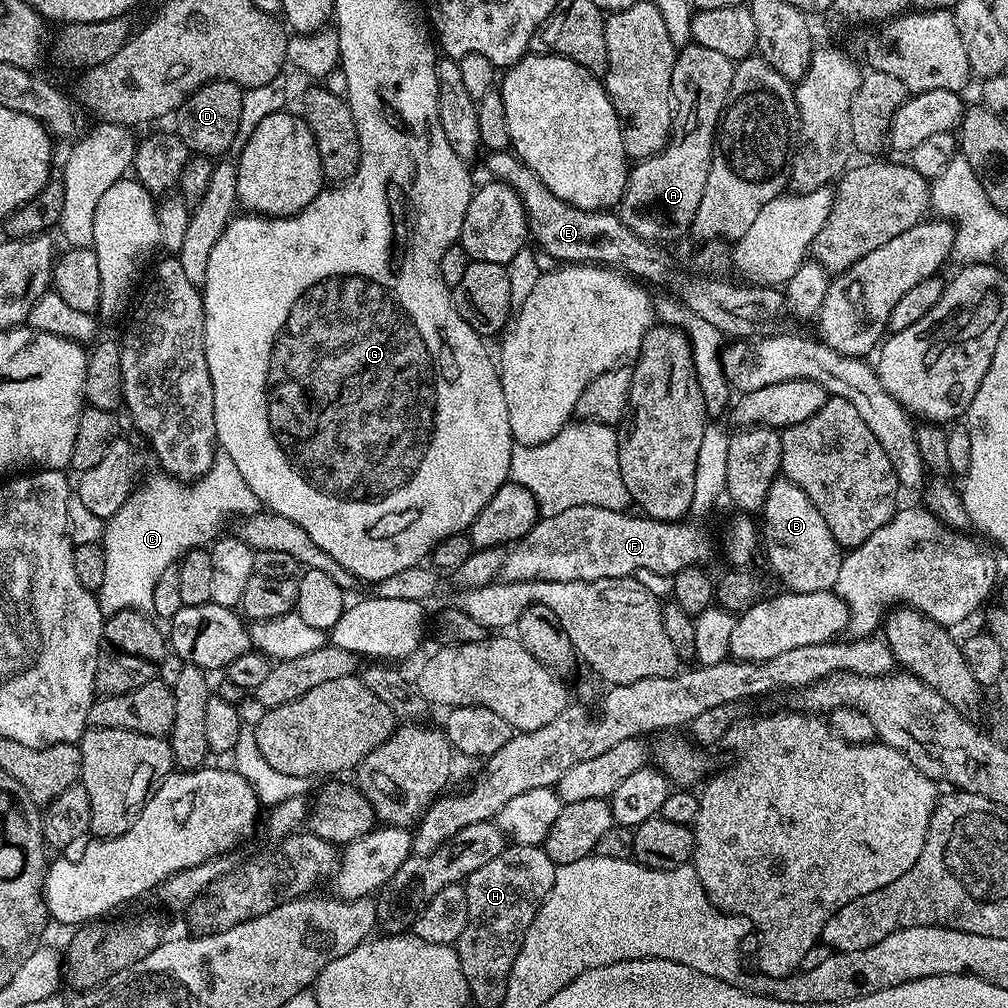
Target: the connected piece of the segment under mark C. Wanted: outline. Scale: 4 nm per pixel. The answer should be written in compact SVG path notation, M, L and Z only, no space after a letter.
M220 454L212 468L199 480L181 482L167 474L137 487L127 502L107 517L102 547L106 554L106 575L98 593L105 617L115 612L152 612L154 586L158 574L173 567L192 548L211 545L221 535L227 516L247 518L261 511L260 499L238 474L238 466L229 456Z

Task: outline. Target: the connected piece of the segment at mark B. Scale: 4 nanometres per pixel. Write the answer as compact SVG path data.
M783 478L773 480L764 499L762 517L762 548L768 551L768 564L776 571L783 587L789 592L814 594L831 592L838 582L845 553L840 543L830 534L826 518L818 514L818 506L810 502L806 490Z

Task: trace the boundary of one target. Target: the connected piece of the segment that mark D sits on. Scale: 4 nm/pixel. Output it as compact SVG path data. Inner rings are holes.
M211 80L210 83L194 90L194 94L186 98L186 102L182 102L182 106L174 113L174 131L182 138L189 153L220 158L229 151L235 140L238 122L241 121L244 91L239 84L229 80Z

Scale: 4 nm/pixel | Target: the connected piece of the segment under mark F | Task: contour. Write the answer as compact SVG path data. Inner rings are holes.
M584 505L553 517L540 516L534 527L505 555L500 576L510 582L594 582L642 572L673 577L684 568L703 565L712 552L711 538L696 524L649 520L643 514L631 516L630 513Z

